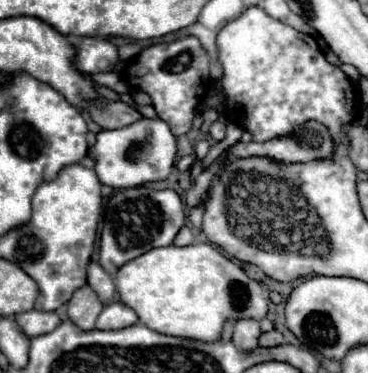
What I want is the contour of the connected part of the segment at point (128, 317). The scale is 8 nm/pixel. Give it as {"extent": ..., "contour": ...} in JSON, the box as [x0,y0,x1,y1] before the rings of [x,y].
{"extent":[97,301,139,329],"contour":[[[111,301],[107,307],[103,307],[101,315],[97,317],[97,329],[125,329],[129,325],[135,325],[139,321],[137,313],[119,303],[119,301]]]}

